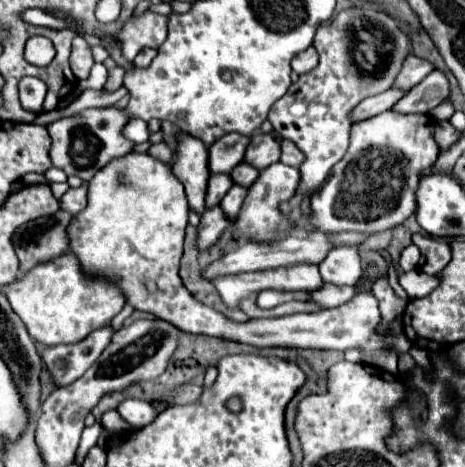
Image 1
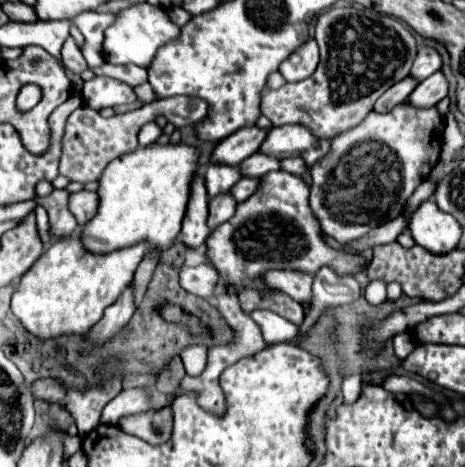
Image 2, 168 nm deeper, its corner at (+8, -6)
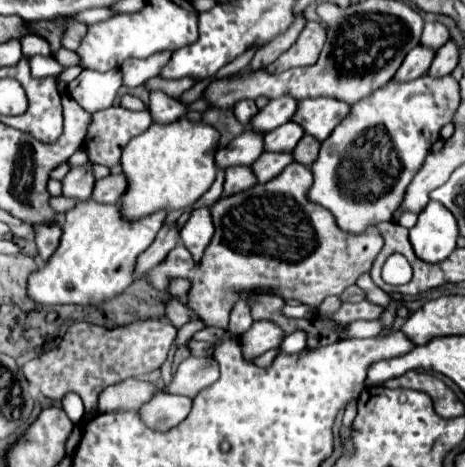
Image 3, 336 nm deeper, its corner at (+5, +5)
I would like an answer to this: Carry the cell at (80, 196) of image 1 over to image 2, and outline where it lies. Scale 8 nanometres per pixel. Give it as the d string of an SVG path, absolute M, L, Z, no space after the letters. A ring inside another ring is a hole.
M80 191L80 193L72 193L68 199L68 207L72 211L72 215L76 217L78 225L86 223L98 207L98 195L96 191Z

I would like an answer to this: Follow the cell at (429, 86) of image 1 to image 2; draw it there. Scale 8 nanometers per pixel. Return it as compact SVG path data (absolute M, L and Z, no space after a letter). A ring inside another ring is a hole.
M438 71L434 75L430 75L428 79L424 79L422 83L418 83L418 87L406 99L406 103L410 103L412 107L418 107L418 109L428 109L428 107L434 107L446 95L448 95L448 83L446 83L444 75Z

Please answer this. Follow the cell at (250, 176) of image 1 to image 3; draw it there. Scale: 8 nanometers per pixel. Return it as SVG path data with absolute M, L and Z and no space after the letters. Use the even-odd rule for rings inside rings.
M287 122L287 124L265 134L265 148L269 152L293 150L303 134L305 134L305 130L297 122Z

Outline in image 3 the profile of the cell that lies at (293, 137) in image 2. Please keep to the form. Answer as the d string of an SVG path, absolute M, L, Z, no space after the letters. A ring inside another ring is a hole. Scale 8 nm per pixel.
M311 98L301 100L293 120L299 120L307 134L323 142L335 130L335 126L349 114L349 110L351 106L337 98Z

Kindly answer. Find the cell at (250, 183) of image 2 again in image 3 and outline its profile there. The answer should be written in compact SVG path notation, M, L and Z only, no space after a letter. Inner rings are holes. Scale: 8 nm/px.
M263 152L263 156L251 168L253 168L257 180L261 184L265 184L267 180L279 176L283 172L283 168L291 162L293 162L291 152Z

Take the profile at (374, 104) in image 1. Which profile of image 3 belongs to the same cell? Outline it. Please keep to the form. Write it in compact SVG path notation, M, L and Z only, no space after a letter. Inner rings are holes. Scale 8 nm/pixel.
M415 46L403 60L401 68L397 70L395 74L395 80L401 80L401 82L407 82L407 80L413 80L413 78L419 78L419 74L425 74L433 62L433 56L435 56L435 50L427 48L427 46Z

